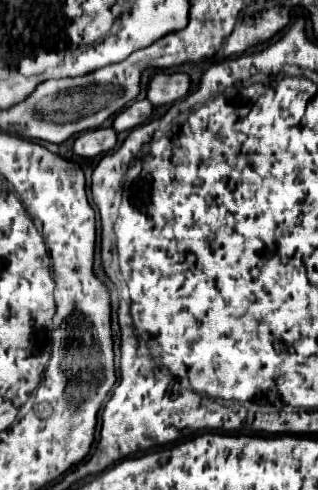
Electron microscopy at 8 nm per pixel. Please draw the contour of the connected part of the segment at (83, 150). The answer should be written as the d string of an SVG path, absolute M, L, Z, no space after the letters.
M96 128L96 130L88 130L82 132L76 140L74 140L74 154L82 156L82 158L94 158L98 154L104 154L108 150L112 150L116 144L116 132L112 128Z

